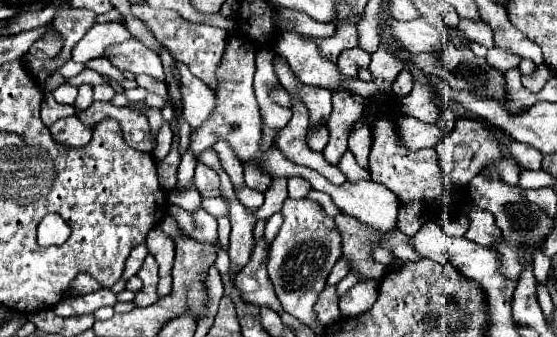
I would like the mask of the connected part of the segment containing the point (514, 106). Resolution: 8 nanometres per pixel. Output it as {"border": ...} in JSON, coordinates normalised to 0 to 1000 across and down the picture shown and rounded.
{"border":[[[923,202],[923,208],[912,208],[905,220],[908,231],[908,249],[905,249],[905,285],[898,297],[898,309],[919,338],[934,338],[934,332],[944,332],[952,326],[962,303],[969,303],[969,285],[944,267],[934,243],[934,214]]]}

